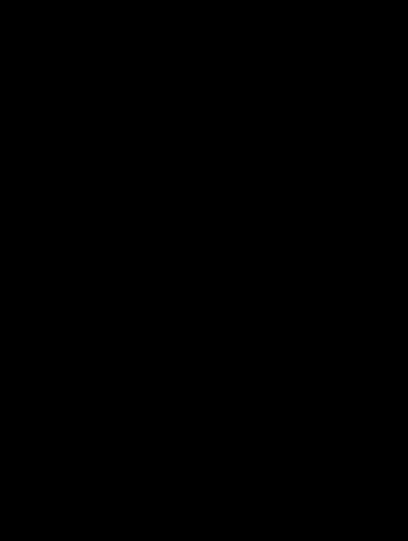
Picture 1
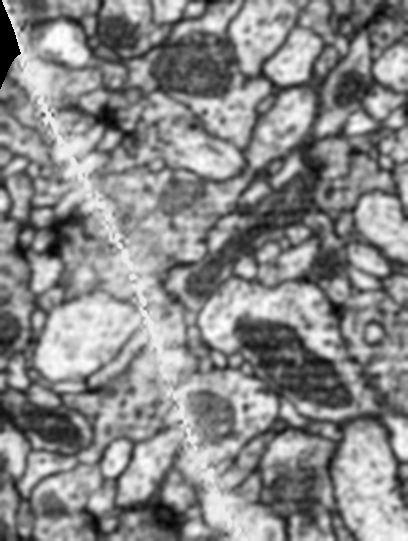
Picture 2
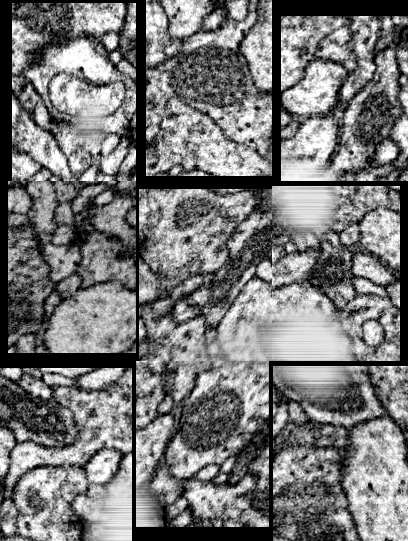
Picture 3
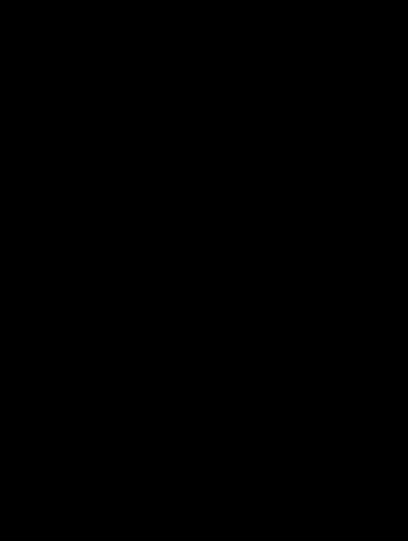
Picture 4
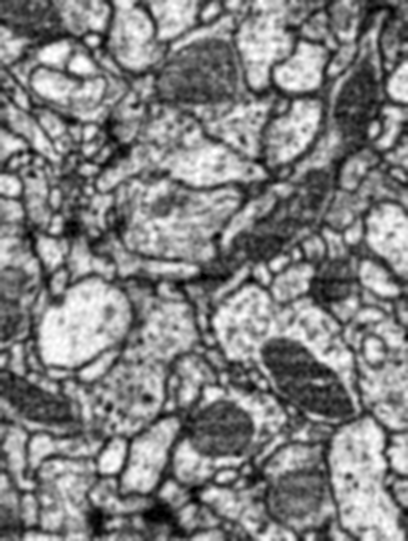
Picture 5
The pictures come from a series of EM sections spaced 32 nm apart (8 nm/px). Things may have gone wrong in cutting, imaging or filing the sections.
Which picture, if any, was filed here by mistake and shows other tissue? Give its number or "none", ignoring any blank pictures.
none

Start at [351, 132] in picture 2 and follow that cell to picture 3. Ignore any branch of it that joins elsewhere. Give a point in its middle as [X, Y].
[387, 151]

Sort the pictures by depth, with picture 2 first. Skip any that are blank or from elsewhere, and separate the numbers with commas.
2, 3, 5

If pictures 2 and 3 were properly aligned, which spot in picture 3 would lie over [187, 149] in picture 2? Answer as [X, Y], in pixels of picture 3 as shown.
[204, 153]

